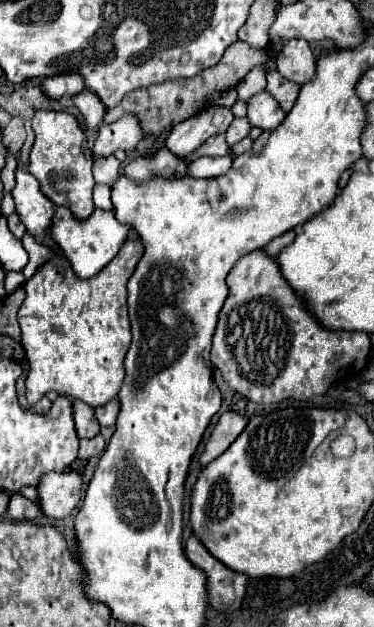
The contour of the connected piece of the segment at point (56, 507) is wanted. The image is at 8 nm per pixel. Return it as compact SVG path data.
M46 472L36 486L40 512L48 518L66 518L84 496L82 476L76 472Z

